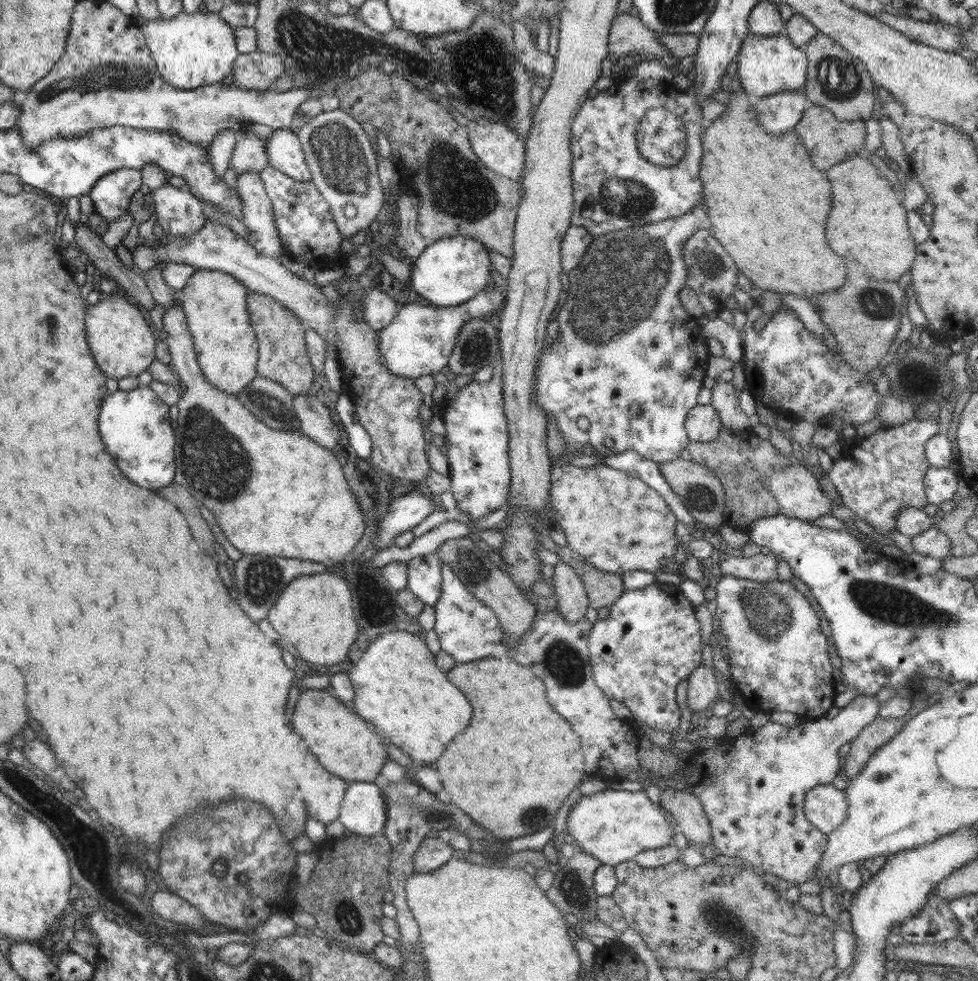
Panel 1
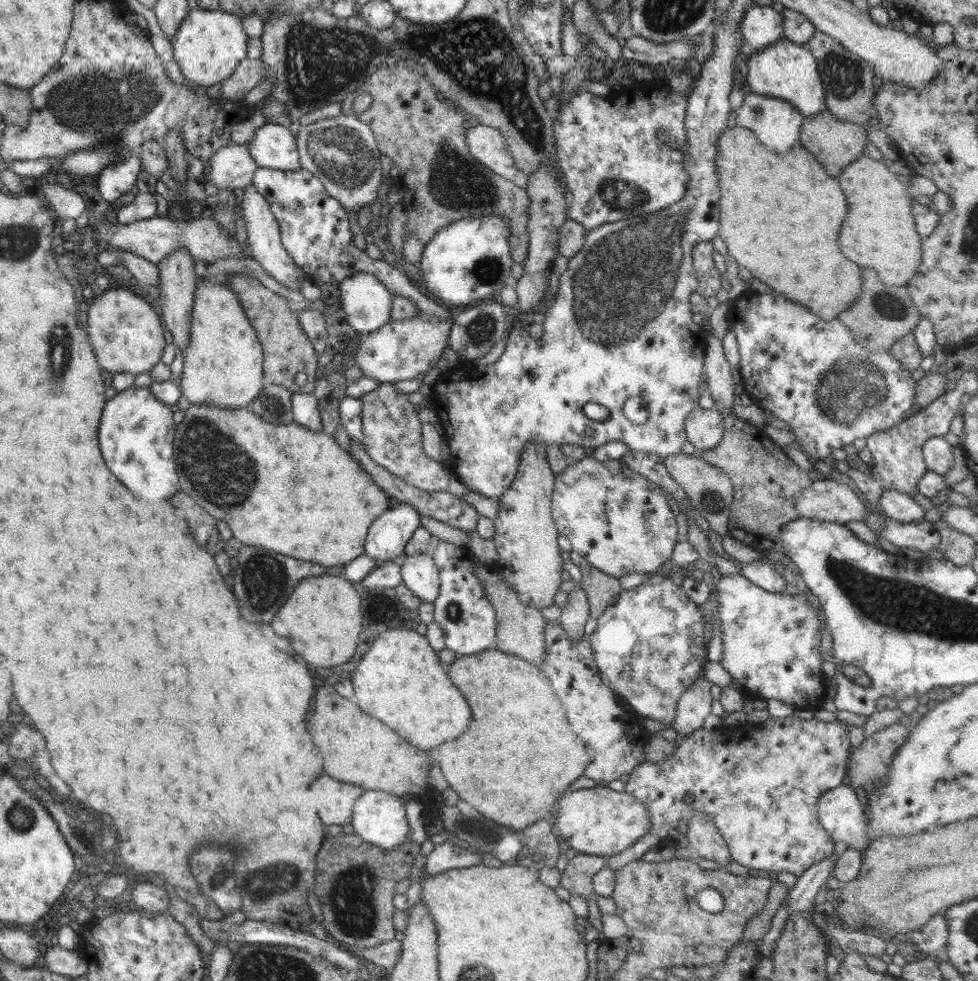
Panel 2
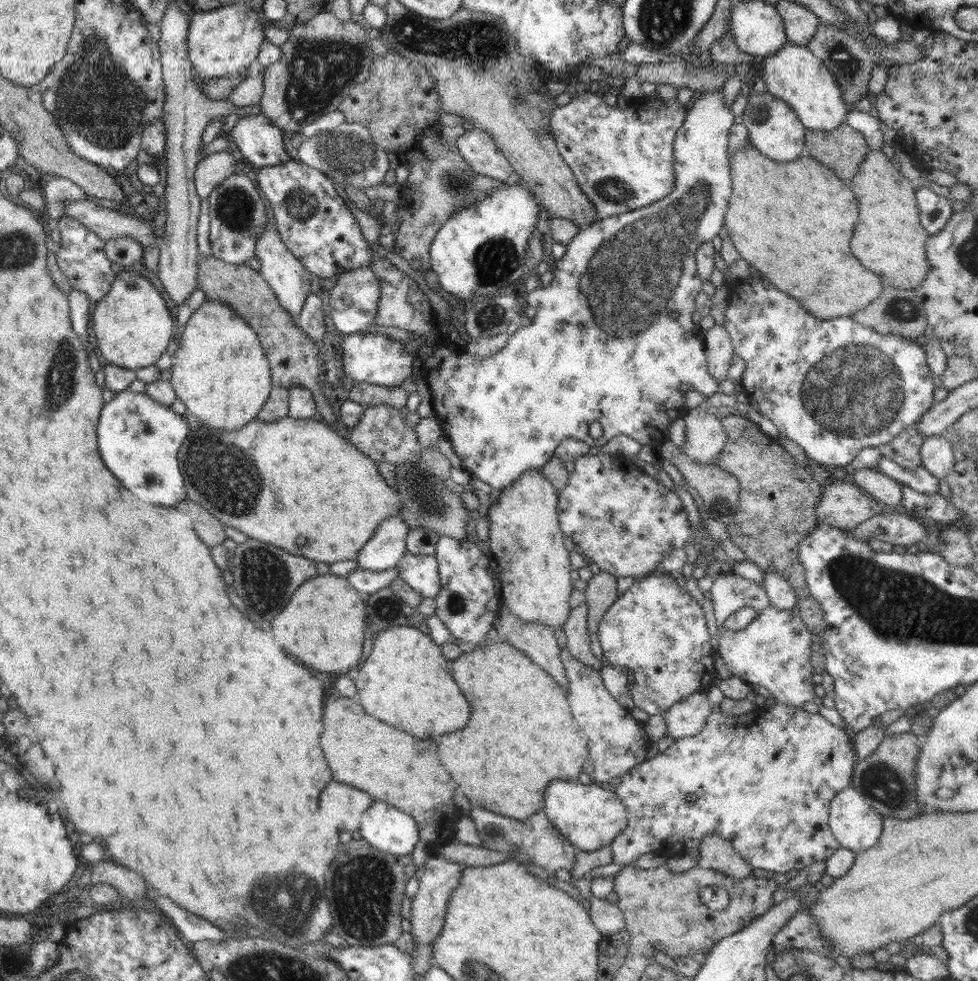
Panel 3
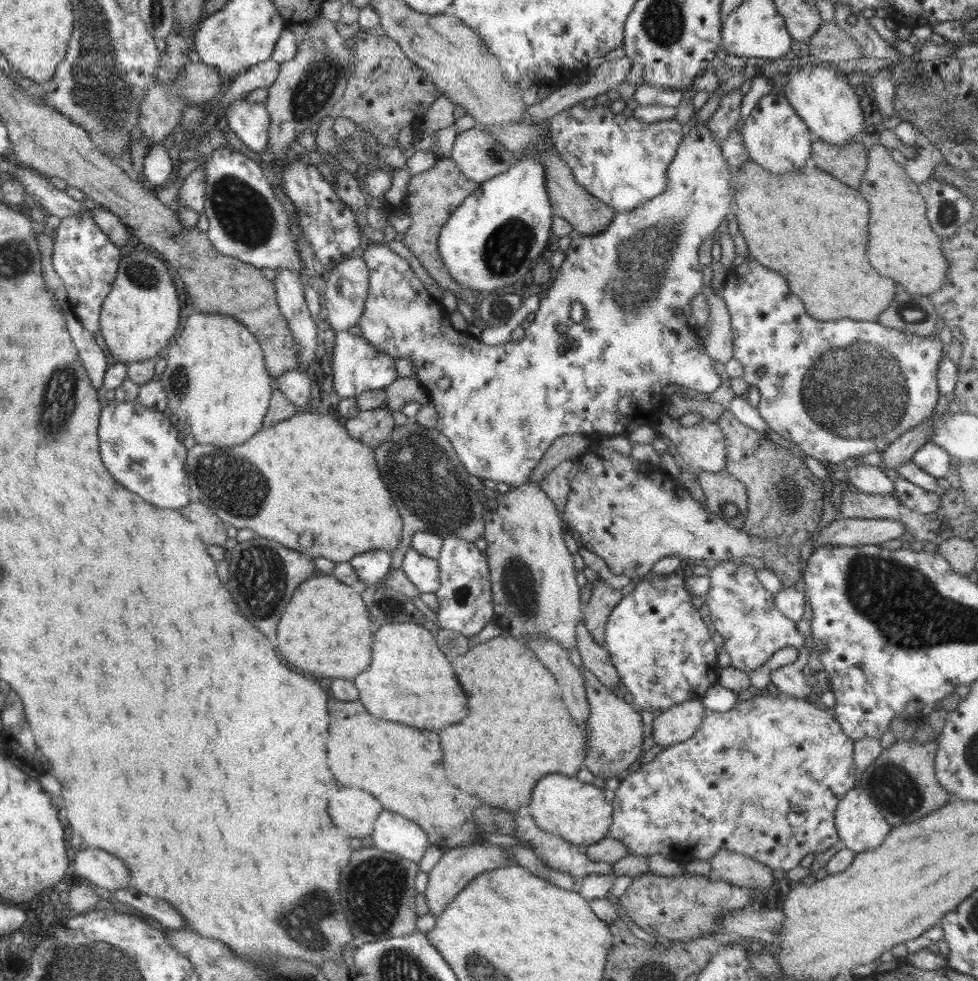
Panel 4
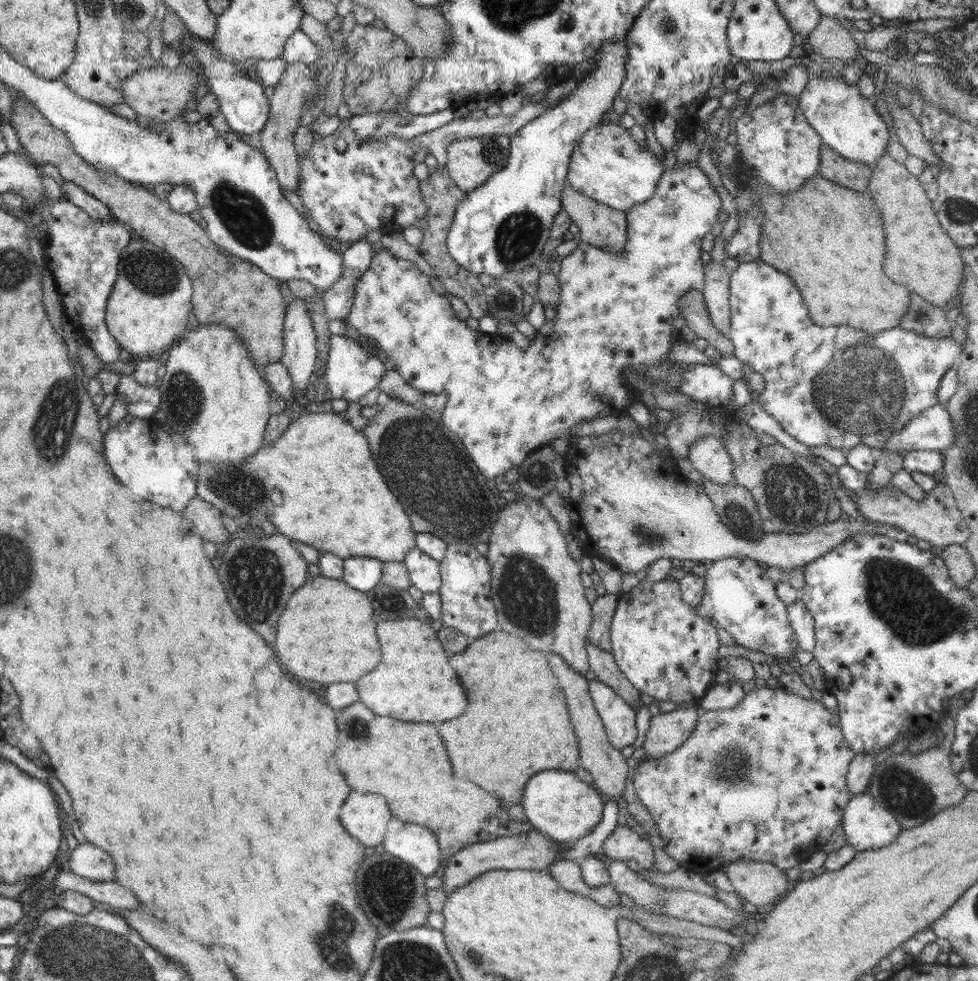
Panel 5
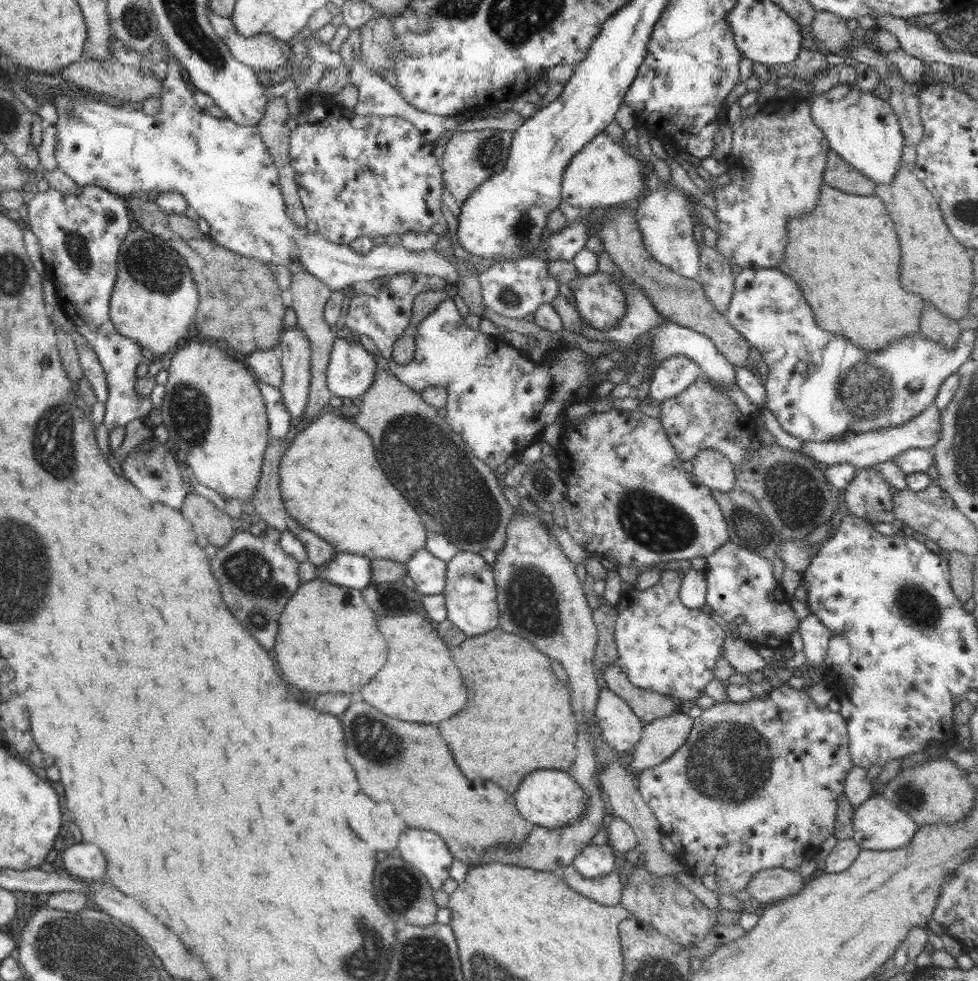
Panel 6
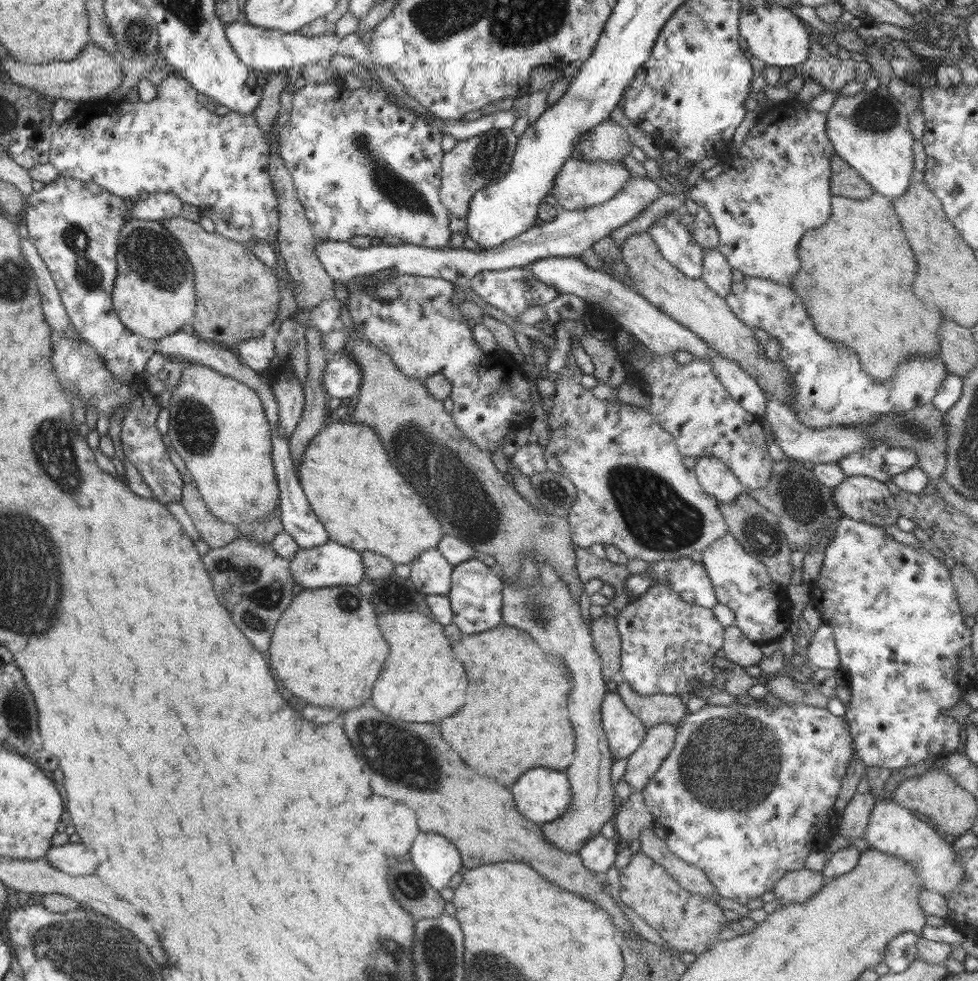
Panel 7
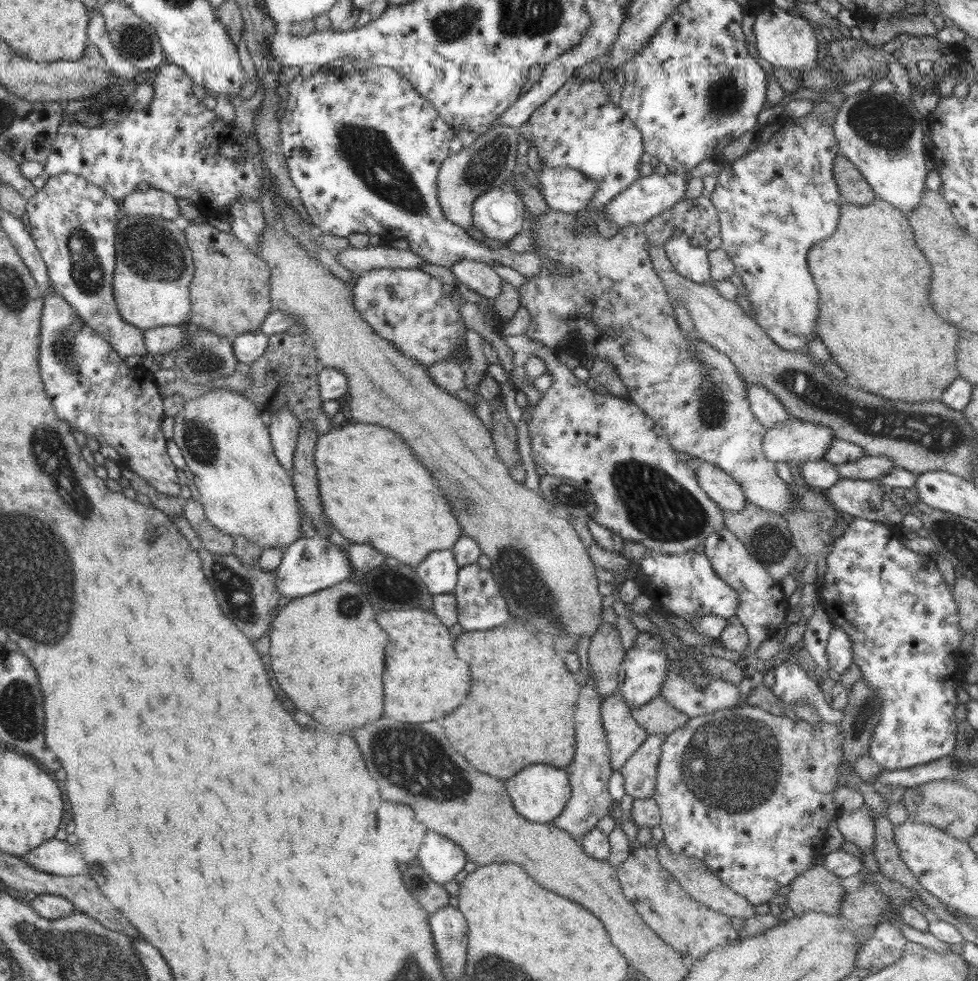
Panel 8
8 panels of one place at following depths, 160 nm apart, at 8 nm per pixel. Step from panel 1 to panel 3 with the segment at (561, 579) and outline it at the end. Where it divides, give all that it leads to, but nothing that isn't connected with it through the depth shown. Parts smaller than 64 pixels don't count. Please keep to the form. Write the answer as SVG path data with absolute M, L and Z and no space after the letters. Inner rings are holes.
M582 603L573 608L567 616L566 622L563 624L567 649L575 660L600 672L604 662L600 662L590 650L587 612L587 604Z

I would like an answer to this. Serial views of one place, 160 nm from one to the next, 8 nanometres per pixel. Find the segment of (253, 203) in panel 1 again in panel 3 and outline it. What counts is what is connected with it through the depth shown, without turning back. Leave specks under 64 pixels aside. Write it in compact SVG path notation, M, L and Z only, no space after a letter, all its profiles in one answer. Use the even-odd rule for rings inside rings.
M268 223L263 233L257 238L255 257L260 261L259 273L274 291L279 303L291 317L296 316L302 310L304 301L311 292L311 274L305 269L303 262L286 248L279 237L277 228L272 223Z

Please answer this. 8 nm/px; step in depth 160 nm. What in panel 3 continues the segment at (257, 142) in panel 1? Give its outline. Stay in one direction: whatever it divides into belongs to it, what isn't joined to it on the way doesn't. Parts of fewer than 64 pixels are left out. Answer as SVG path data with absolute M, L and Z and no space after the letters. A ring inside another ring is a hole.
M230 151L214 152L202 157L195 168L195 189L202 199L208 199L216 188L236 172L237 162Z

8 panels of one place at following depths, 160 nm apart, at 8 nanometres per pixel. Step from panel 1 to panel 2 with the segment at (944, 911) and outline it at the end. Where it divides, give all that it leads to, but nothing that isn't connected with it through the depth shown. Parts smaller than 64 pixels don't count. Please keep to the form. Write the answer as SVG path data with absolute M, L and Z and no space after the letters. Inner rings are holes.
M935 913L922 928L905 934L916 943L921 956L932 954L938 962L947 959L948 924L944 917L945 913Z

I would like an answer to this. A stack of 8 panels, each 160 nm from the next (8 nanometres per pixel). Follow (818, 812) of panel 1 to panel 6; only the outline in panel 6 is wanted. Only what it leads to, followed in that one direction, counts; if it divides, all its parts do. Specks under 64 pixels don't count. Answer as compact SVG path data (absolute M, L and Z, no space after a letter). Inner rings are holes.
M878 793L858 805L853 812L853 839L861 849L877 851L903 847L912 840L918 827L906 812Z

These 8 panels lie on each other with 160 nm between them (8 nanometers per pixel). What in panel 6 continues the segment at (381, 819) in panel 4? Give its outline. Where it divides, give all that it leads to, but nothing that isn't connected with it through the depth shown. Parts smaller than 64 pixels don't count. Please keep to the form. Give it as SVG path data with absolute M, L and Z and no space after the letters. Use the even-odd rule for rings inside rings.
M408 828L402 832L397 848L397 855L416 868L434 891L442 890L454 858L437 832Z

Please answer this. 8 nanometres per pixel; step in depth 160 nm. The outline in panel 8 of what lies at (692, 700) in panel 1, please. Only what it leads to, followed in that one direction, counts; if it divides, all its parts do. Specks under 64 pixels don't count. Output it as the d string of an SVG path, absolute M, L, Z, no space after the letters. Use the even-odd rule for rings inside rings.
M648 734L637 751L622 765L625 794L633 799L645 799L654 794L657 766L661 757L663 734Z

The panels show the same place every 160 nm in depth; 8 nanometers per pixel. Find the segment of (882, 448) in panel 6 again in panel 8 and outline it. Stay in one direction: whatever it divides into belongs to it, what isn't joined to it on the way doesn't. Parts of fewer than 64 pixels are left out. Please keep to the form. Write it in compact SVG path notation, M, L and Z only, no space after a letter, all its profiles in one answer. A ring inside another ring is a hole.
M790 418L786 424L767 429L762 442L764 456L777 462L820 461L836 438L830 427Z

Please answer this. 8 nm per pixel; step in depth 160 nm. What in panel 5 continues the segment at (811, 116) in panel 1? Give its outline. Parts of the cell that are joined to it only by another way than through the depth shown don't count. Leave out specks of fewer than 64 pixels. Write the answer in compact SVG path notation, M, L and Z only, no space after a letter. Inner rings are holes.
M826 145L820 146L819 176L842 187L866 193L871 168L864 163L848 160Z

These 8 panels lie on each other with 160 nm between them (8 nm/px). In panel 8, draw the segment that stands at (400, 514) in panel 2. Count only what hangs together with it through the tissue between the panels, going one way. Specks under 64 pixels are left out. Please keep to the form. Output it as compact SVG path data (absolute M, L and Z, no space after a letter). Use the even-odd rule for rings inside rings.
M314 532L313 536L301 536L296 542L282 549L283 555L280 566L276 568L275 587L281 596L295 599L330 588L343 580L348 580L351 575L351 562L344 555L338 545L330 542L329 538Z

